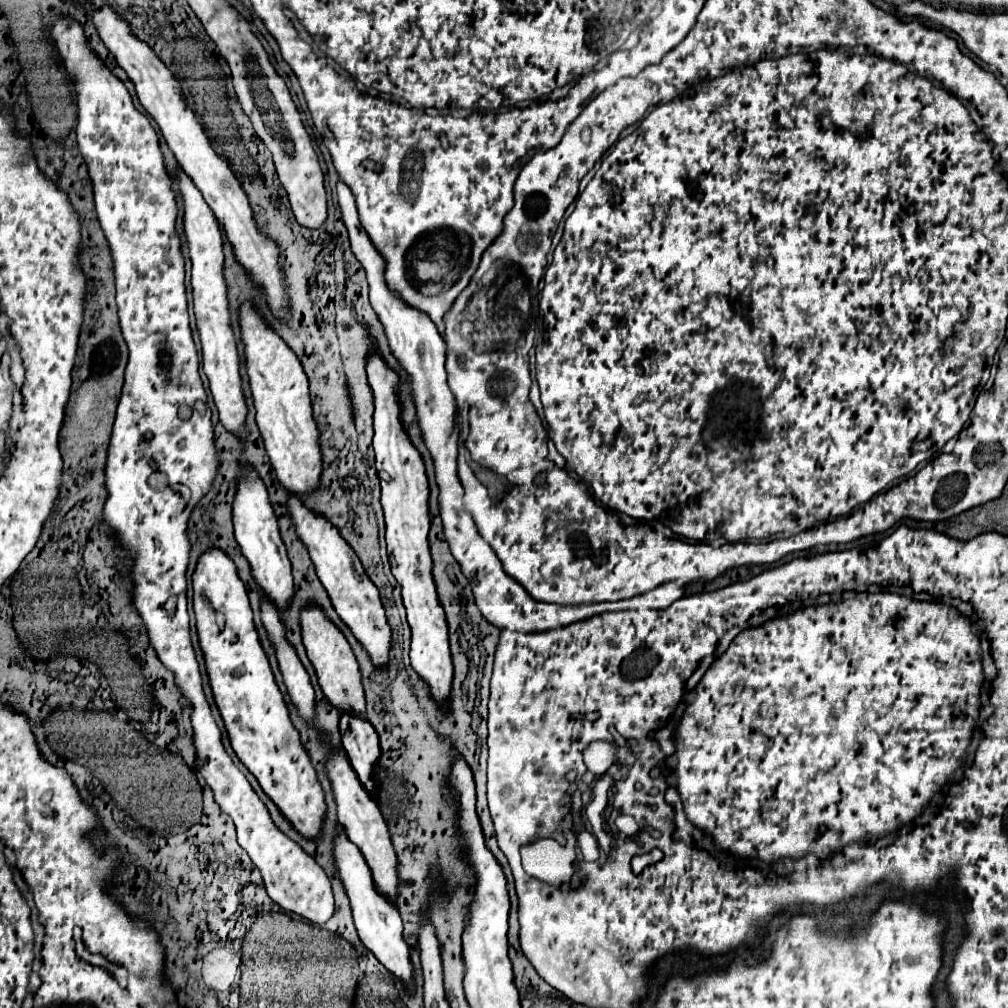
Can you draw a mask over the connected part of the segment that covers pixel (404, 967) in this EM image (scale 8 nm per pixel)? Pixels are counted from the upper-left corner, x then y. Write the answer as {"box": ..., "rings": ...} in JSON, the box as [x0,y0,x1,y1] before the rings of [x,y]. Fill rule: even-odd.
{"box":[335,827,415,993],"rings":[[[343,827],[337,829],[335,863],[337,863],[337,869],[339,869],[341,881],[345,885],[345,891],[351,899],[353,919],[355,919],[355,927],[357,927],[361,943],[377,957],[379,963],[383,963],[387,967],[389,973],[393,973],[403,983],[407,993],[413,993],[415,991],[413,965],[411,965],[411,957],[409,957],[409,945],[403,939],[403,923],[401,923],[399,911],[389,901],[385,901],[385,897],[375,893],[373,881],[371,881],[371,871],[367,869],[367,863],[363,861],[363,855],[359,853],[359,849],[347,841]]]}

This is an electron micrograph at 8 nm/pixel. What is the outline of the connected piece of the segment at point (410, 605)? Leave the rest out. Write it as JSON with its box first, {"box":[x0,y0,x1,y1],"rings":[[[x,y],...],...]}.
{"box":[367,353,453,709],"rings":[[[373,353],[367,363],[369,385],[375,395],[375,437],[373,447],[377,455],[377,475],[381,479],[381,505],[387,523],[387,555],[391,563],[391,573],[403,587],[403,603],[407,609],[407,621],[413,631],[411,639],[411,665],[429,683],[435,701],[447,709],[449,689],[453,679],[453,665],[447,639],[447,621],[439,597],[435,593],[435,583],[431,575],[431,553],[429,553],[429,487],[425,465],[419,451],[411,445],[407,433],[401,425],[401,407],[397,403],[395,387],[399,375],[391,371],[385,361]]]}

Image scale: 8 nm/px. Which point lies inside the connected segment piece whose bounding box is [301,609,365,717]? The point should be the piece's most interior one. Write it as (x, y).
(338, 675)

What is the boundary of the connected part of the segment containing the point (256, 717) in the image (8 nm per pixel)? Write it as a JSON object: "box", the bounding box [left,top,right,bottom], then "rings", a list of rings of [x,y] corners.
{"box":[193,553,327,841],"rings":[[[207,553],[193,573],[193,591],[199,643],[231,745],[239,761],[255,775],[265,795],[279,807],[293,829],[317,841],[327,813],[325,795],[259,643],[247,591],[237,577],[235,563],[223,557],[223,553]]]}

